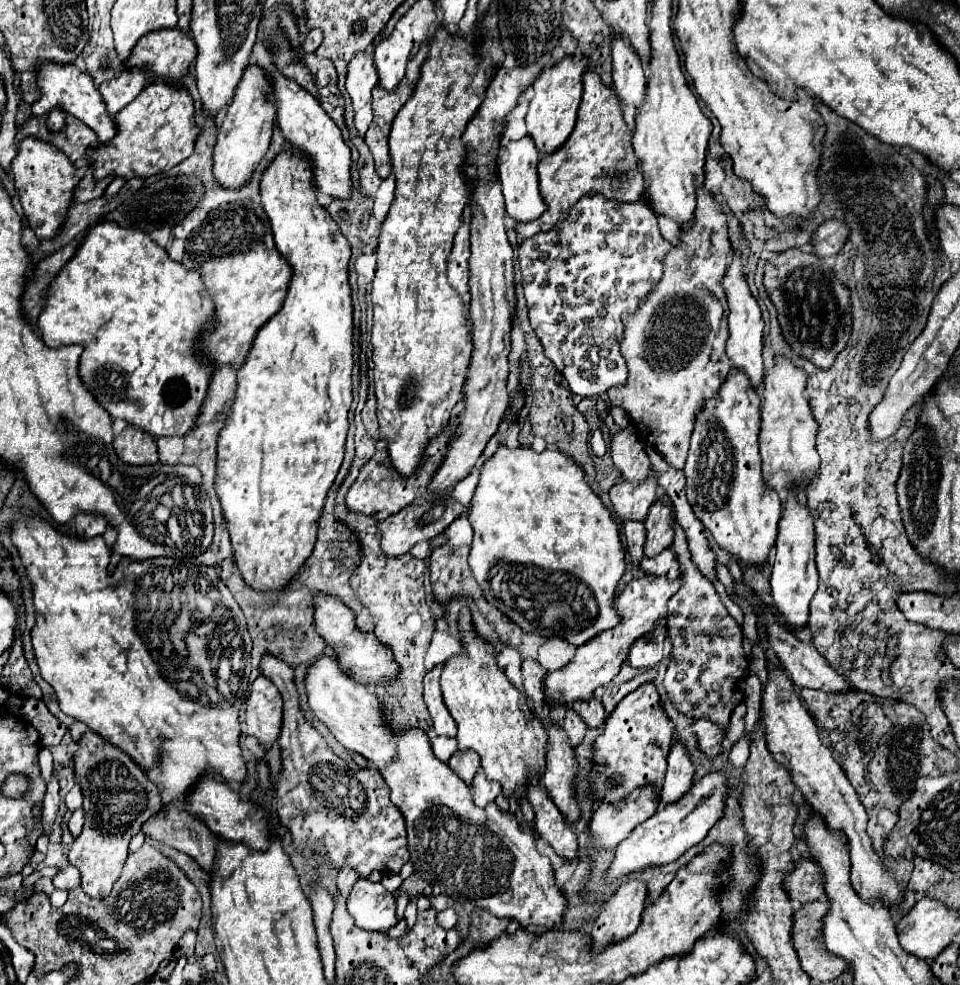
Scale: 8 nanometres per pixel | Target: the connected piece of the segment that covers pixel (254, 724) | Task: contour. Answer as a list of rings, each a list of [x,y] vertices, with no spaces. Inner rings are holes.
[[[260,675],[252,683],[250,697],[246,701],[244,711],[246,735],[254,735],[260,745],[270,747],[278,735],[282,725],[282,697],[274,683],[270,683],[264,675]]]

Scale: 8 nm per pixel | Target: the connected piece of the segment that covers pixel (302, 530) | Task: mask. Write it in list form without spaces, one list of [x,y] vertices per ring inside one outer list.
[[[290,151],[280,153],[262,175],[262,183],[260,183],[262,205],[264,205],[264,211],[266,211],[266,215],[270,219],[270,225],[272,225],[276,249],[280,251],[280,255],[292,267],[292,277],[290,277],[290,285],[288,285],[288,293],[286,293],[282,309],[270,321],[266,321],[266,327],[258,329],[258,333],[252,341],[252,349],[250,349],[244,365],[238,369],[236,399],[230,407],[226,425],[224,425],[224,429],[220,433],[220,439],[218,439],[216,489],[218,489],[220,503],[222,503],[222,513],[226,517],[226,525],[228,525],[228,531],[230,531],[230,541],[232,541],[238,571],[246,579],[246,583],[252,585],[254,589],[282,589],[288,583],[288,579],[298,571],[298,567],[302,567],[302,563],[310,557],[310,553],[314,549],[314,541],[316,541],[318,517],[320,517],[320,511],[324,507],[326,493],[332,487],[332,483],[336,479],[336,473],[342,465],[344,439],[346,439],[346,433],[348,433],[348,409],[350,409],[350,403],[352,403],[352,377],[350,377],[350,373],[352,373],[352,363],[354,363],[354,359],[352,359],[352,327],[354,325],[352,325],[352,299],[350,299],[350,285],[348,285],[350,245],[348,245],[346,237],[340,233],[338,225],[328,215],[328,211],[318,205],[316,195],[312,193],[310,181],[312,181],[310,163],[306,161],[306,157],[294,155]]]

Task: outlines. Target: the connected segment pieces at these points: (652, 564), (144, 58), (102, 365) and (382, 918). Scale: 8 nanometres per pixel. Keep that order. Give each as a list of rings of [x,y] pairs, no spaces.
[[[666,549],[666,551],[662,551],[662,553],[656,555],[656,557],[648,557],[648,559],[644,557],[642,563],[640,563],[640,567],[642,567],[646,573],[650,573],[650,575],[664,577],[674,561],[676,561],[674,551],[672,551],[672,549]]]
[[[162,29],[162,31],[154,31],[154,33],[142,37],[138,41],[138,45],[132,49],[132,55],[126,61],[126,65],[138,67],[156,79],[168,79],[168,81],[180,83],[190,73],[190,63],[196,59],[196,55],[198,55],[198,51],[196,51],[194,39],[190,35],[186,35],[178,29]]]
[[[98,221],[96,225],[92,225],[86,233],[84,239],[80,243],[80,247],[76,249],[74,257],[70,261],[66,261],[66,265],[60,269],[60,273],[50,281],[50,285],[46,287],[44,293],[44,309],[38,317],[38,331],[42,341],[48,347],[62,347],[62,345],[82,345],[84,351],[80,355],[80,365],[78,365],[78,375],[84,383],[84,387],[94,395],[94,399],[112,415],[118,419],[124,419],[130,425],[136,425],[144,431],[148,431],[150,435],[186,435],[192,429],[192,423],[200,411],[200,405],[206,397],[206,389],[210,385],[210,363],[198,361],[198,357],[194,355],[194,343],[198,339],[198,335],[210,327],[210,317],[214,317],[214,305],[212,299],[208,297],[200,275],[186,271],[180,263],[172,261],[168,257],[168,253],[150,239],[150,235],[146,235],[144,231],[138,229],[130,229],[130,227],[120,227],[116,221]]]
[[[358,879],[348,895],[348,913],[364,931],[388,931],[396,925],[396,901],[380,883]]]

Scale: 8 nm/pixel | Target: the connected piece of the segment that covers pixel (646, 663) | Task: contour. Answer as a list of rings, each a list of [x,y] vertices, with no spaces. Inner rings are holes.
[[[662,621],[662,625],[658,625],[658,629],[654,629],[654,637],[640,637],[638,643],[632,645],[630,655],[628,655],[630,665],[638,667],[638,669],[648,669],[648,667],[654,667],[656,663],[660,663],[664,639],[666,639],[666,623]]]

